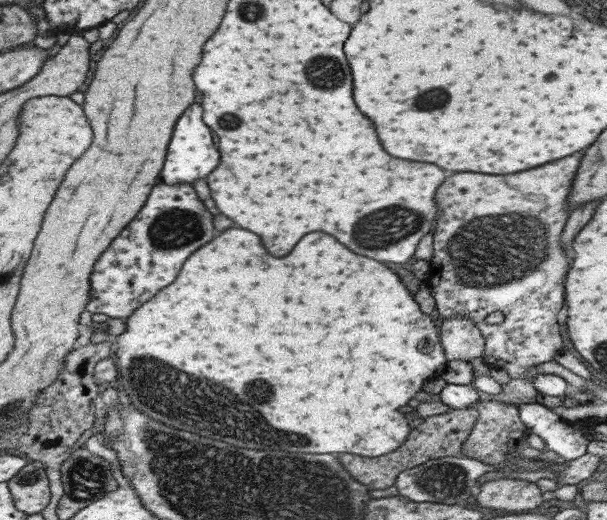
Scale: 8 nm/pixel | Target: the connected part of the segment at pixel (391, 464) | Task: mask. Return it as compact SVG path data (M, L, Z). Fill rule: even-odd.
M463 408L446 411L440 415L426 417L423 421L408 432L406 441L394 449L394 451L378 457L354 457L354 455L342 455L340 463L342 467L358 482L369 490L385 489L395 483L395 477L405 469L420 465L429 459L438 457L456 456L475 424L478 412L476 409Z

